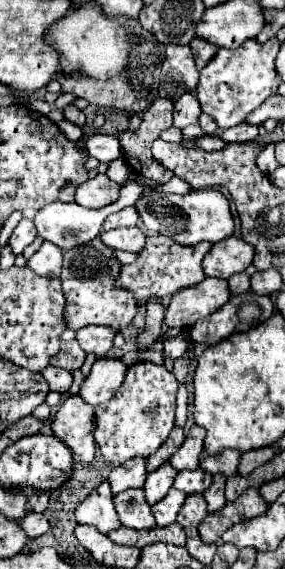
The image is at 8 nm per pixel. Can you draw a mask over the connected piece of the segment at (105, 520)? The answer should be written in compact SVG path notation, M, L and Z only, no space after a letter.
M103 481L83 503L79 503L79 507L75 509L75 519L79 525L97 527L97 531L101 531L103 535L121 527L107 481Z

